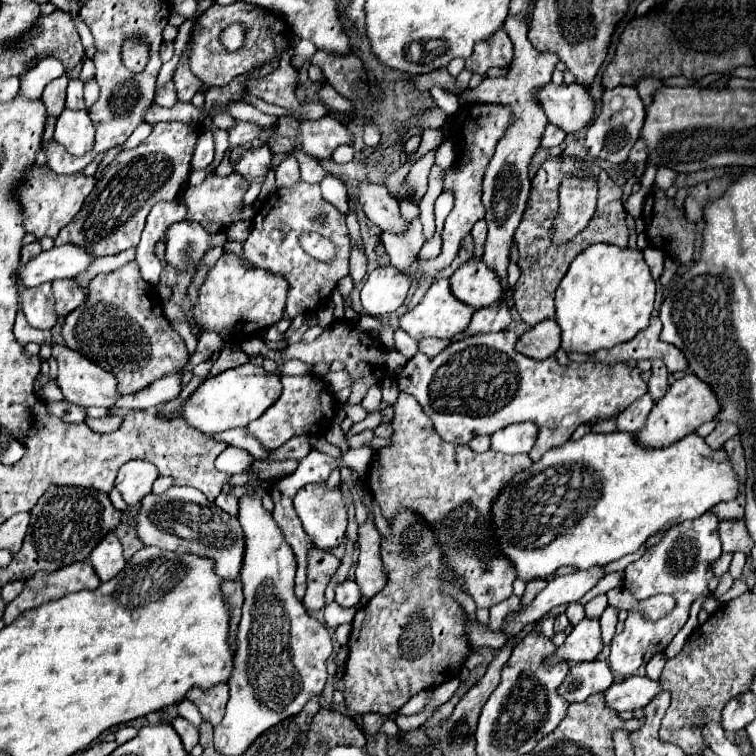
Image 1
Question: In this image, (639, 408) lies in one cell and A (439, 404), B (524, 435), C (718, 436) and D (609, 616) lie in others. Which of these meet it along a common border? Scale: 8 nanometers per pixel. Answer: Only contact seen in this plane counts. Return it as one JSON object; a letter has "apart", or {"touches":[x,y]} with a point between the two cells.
{"A":{"touches":[629,405]},"B":"apart","C":"apart","D":"apart"}

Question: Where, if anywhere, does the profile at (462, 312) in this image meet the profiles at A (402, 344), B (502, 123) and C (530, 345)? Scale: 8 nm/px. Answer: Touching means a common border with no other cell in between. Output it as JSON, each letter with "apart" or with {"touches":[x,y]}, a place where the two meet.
{"A":{"touches":[408,333]},"B":{"touches":[423,296]},"C":"apart"}

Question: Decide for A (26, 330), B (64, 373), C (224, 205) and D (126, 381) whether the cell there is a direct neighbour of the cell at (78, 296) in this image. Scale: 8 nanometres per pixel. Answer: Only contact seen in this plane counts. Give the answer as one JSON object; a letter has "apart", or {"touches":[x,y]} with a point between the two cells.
{"A":"apart","B":"apart","C":"apart","D":{"touches":[75,308]}}

